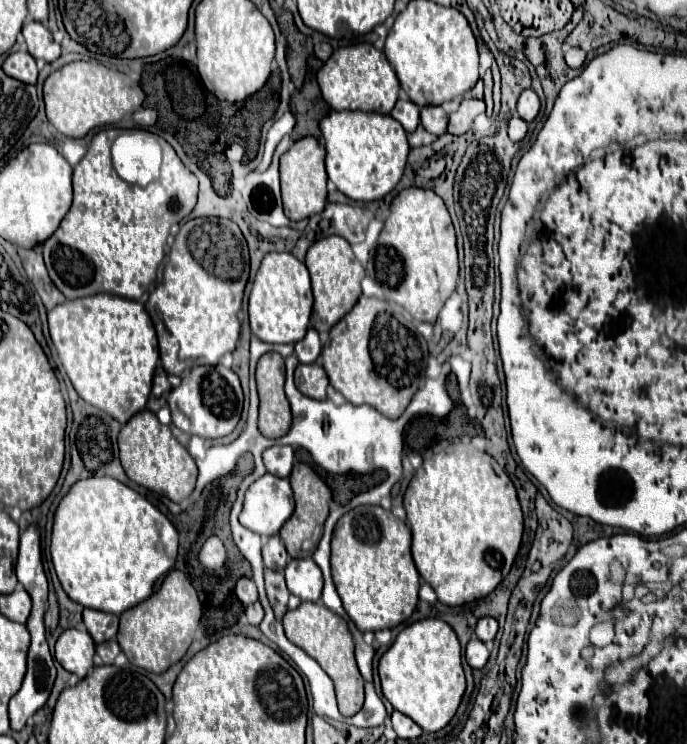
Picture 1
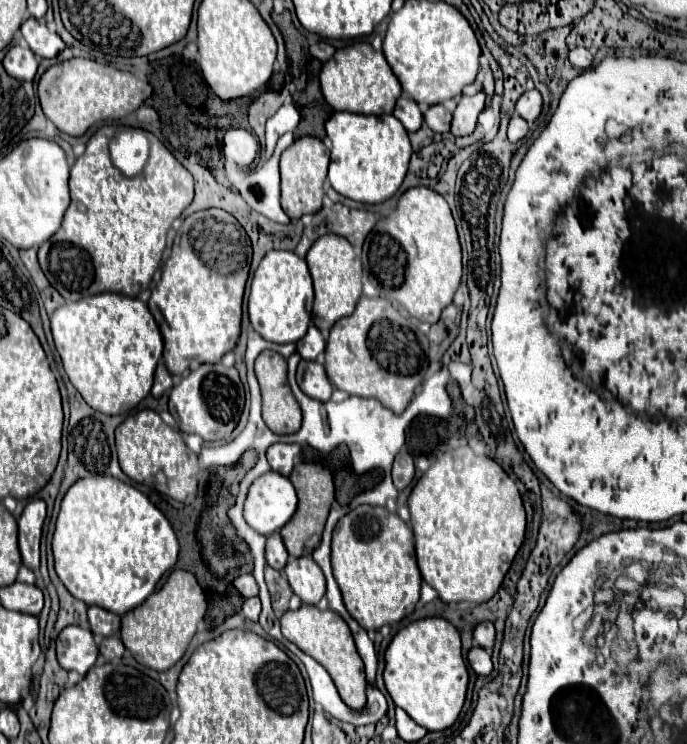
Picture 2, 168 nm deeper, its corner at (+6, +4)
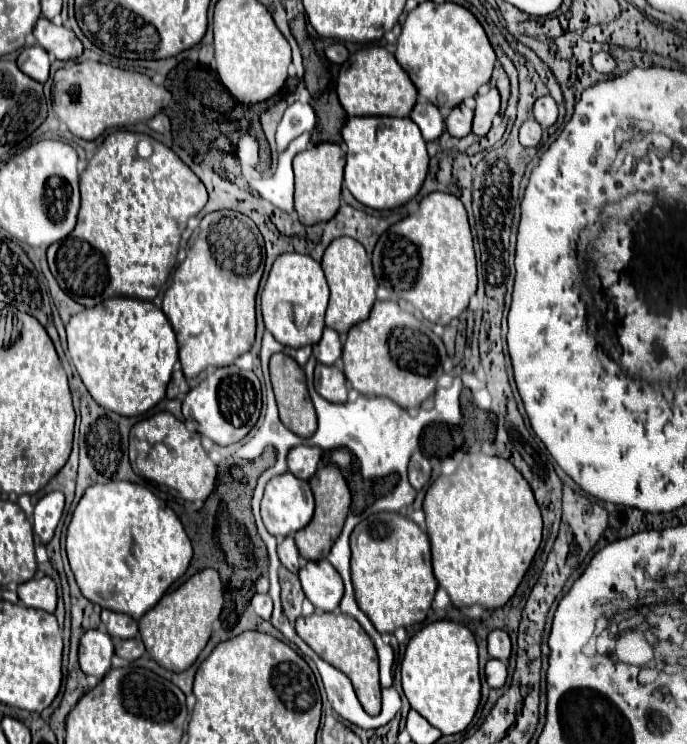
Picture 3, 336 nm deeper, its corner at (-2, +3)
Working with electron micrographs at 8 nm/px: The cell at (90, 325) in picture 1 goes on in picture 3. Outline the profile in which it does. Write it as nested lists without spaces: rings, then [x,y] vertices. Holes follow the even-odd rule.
[[[112,297],[76,313],[66,325],[70,359],[96,403],[134,417],[152,409],[166,395],[172,367],[178,361],[178,343],[164,311],[152,301]]]

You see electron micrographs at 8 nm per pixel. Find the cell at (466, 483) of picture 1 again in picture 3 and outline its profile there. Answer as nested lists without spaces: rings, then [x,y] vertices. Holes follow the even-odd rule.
[[[470,453],[458,465],[454,475],[440,475],[424,497],[426,527],[432,545],[434,575],[444,587],[456,607],[480,605],[484,609],[498,609],[516,593],[526,575],[540,543],[542,543],[542,515],[534,493],[526,479],[512,463],[502,457],[488,457]]]

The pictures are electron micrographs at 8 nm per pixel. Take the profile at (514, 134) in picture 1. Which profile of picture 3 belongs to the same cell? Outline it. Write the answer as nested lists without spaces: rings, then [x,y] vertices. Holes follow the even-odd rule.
[[[528,119],[520,127],[520,143],[524,147],[536,147],[542,139],[542,127],[536,119]]]

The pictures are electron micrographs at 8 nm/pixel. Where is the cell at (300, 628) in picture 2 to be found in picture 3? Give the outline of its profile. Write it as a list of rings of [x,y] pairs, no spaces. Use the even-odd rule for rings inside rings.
[[[314,613],[310,617],[296,619],[296,633],[330,665],[346,673],[356,689],[356,695],[368,715],[380,713],[380,679],[378,679],[378,655],[372,639],[362,625],[344,613]]]

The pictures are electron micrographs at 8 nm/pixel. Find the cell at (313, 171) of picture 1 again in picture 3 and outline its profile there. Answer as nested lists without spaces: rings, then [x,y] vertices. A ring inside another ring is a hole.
[[[320,143],[294,157],[294,175],[296,175],[294,207],[296,207],[298,219],[304,225],[316,225],[320,221],[330,221],[336,215],[340,207],[344,165],[346,165],[346,153],[336,143]]]

